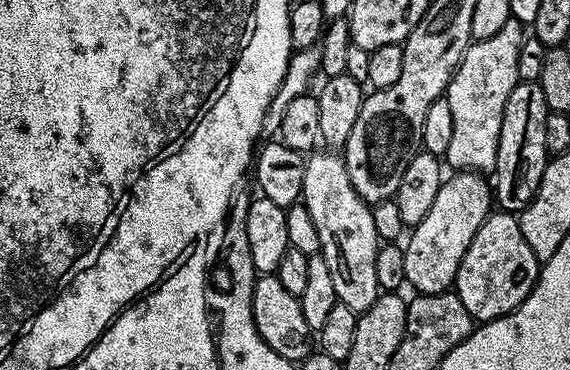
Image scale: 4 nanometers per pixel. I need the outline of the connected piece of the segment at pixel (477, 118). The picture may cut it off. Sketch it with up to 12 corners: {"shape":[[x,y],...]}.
{"shape":[[525,23],[464,50],[448,82],[443,157],[492,172],[506,100],[520,81]]}

